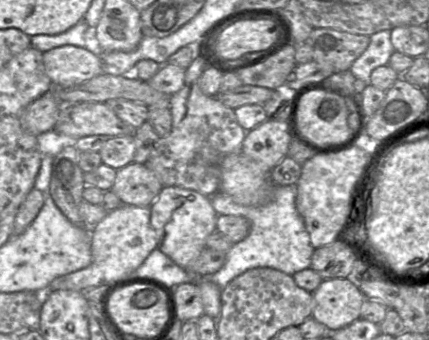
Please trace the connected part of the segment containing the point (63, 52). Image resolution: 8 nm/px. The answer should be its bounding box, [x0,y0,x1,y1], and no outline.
[43,45,103,88]

